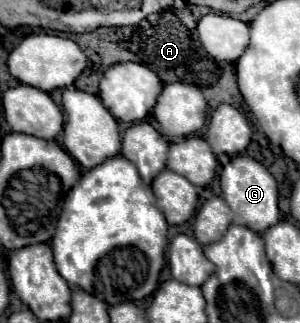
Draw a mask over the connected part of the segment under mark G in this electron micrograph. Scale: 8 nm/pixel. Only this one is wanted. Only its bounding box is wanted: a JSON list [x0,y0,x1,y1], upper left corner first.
[220,155,280,233]

